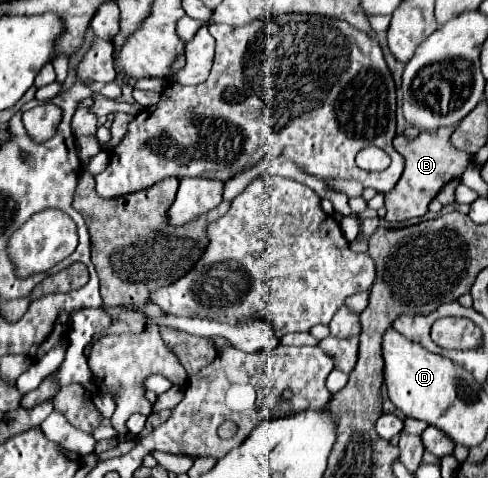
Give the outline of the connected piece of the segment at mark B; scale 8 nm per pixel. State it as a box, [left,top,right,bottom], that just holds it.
[384,127,472,225]

